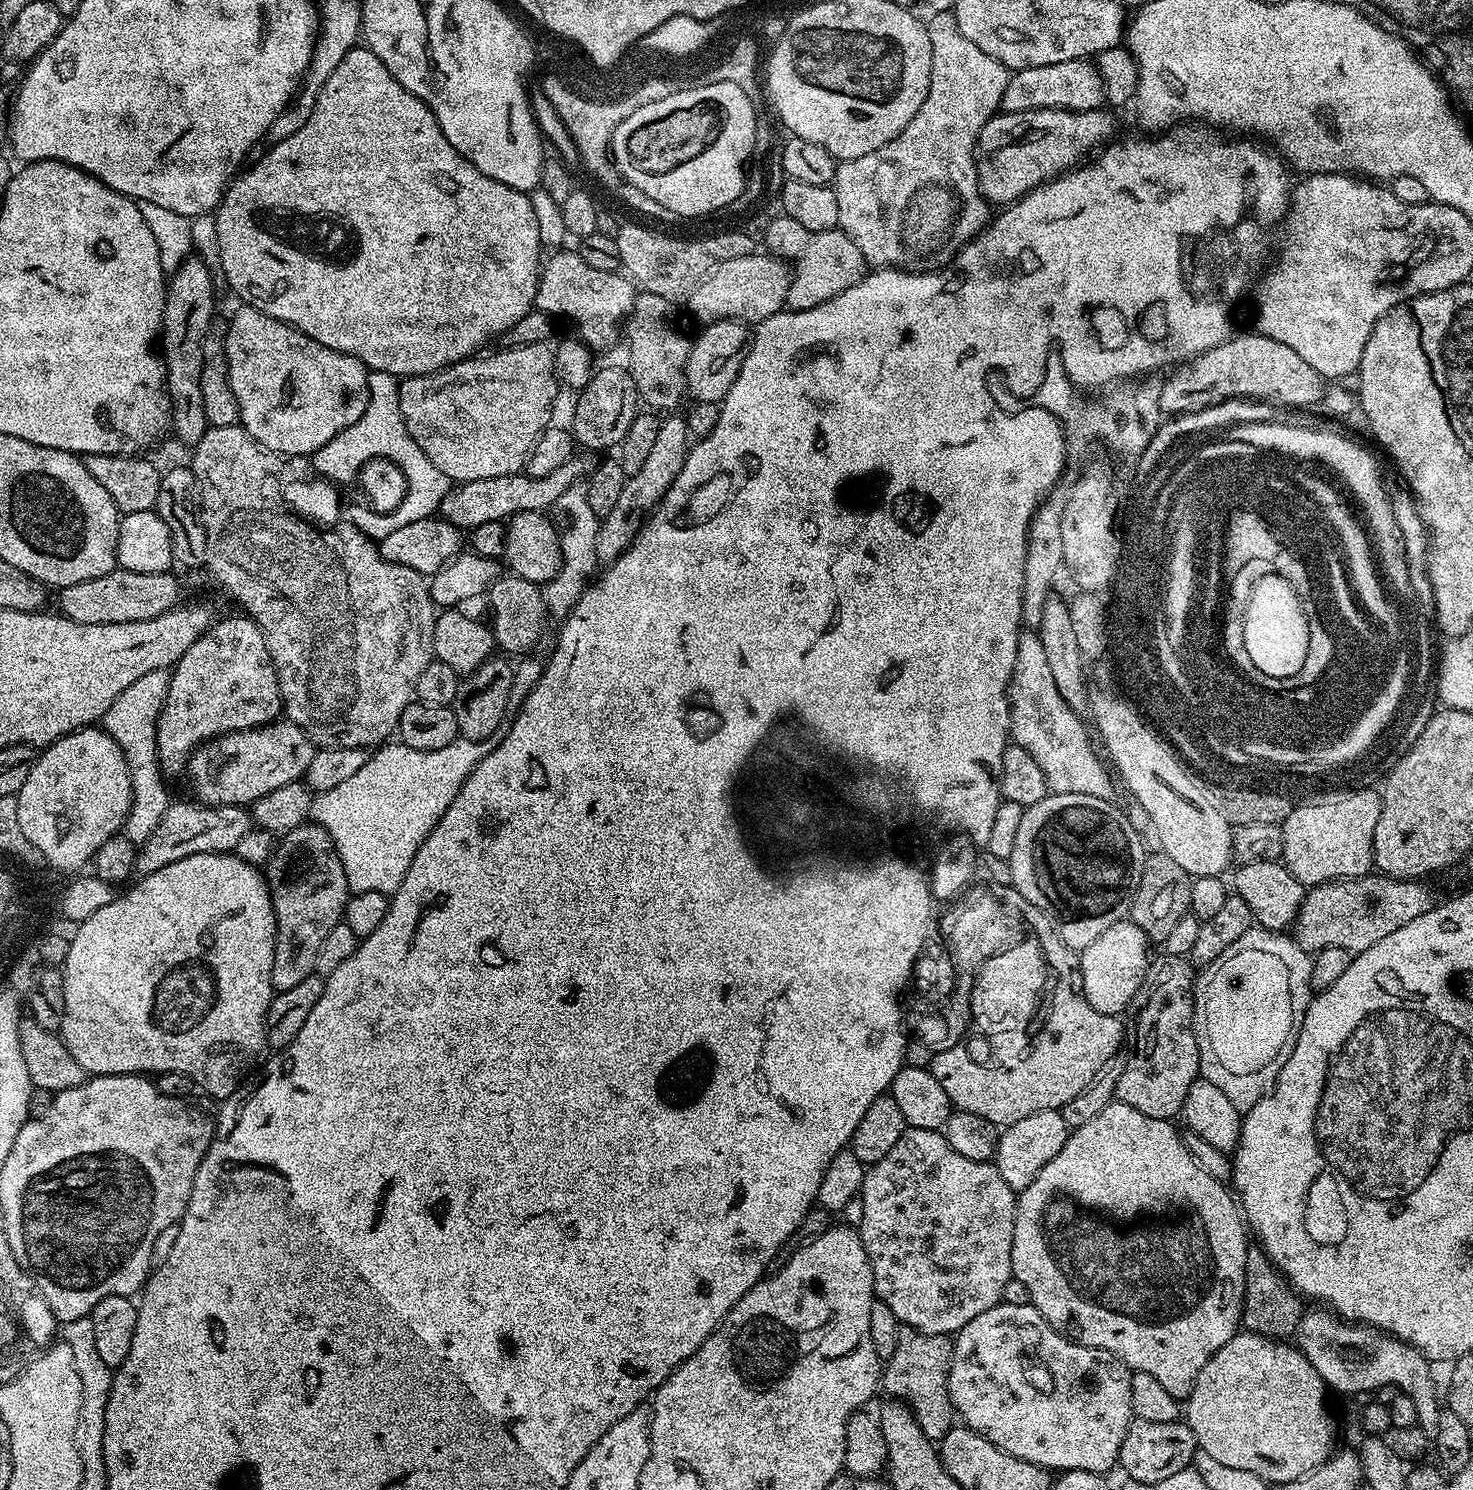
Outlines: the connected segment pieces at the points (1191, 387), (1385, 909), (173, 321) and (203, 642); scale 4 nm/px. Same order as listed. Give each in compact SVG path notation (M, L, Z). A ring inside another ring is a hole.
M1249 330L1245 336L1229 335L1228 339L1221 340L1218 346L1206 350L1202 355L1177 367L1173 372L1176 373L1161 388L1158 388L1158 407L1161 413L1169 417L1177 416L1181 412L1202 410L1236 397L1267 401L1288 410L1289 408L1304 408L1307 404L1316 406L1321 403L1321 397L1326 389L1322 377L1302 357L1294 354L1290 346L1282 346L1282 342L1274 342L1274 338L1266 338L1252 330Z
M1369 874L1309 887L1296 915L1296 946L1304 954L1315 954L1330 946L1345 948L1353 954L1370 950L1374 942L1382 942L1398 926L1407 926L1436 907L1438 897L1424 884L1427 883L1420 880L1393 880L1383 874Z
M189 258L182 262L179 272L171 273L164 294L164 322L158 336L164 362L164 381L172 407L171 431L187 446L195 446L209 428L202 402L202 362L204 336L214 318L216 300L212 297L212 272L203 259Z
M239 615L228 616L225 620L217 619L171 669L166 702L162 706L156 731L156 757L160 759L160 770L165 777L171 778L187 769L188 759L207 740L228 732L260 728L281 719L280 687L268 647L264 644L264 631L252 621L251 616Z

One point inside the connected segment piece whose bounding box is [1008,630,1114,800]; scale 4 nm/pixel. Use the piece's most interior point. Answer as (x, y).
(1043, 723)

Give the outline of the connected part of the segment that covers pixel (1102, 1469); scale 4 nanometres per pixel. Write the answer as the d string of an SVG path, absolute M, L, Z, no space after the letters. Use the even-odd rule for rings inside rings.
M1023 1302L1024 1304L1008 1303L995 1304L990 1310L978 1314L978 1318L970 1318L970 1322L966 1322L966 1326L962 1326L962 1330L955 1333L952 1346L952 1365L948 1379L948 1389L950 1390L955 1415L959 1419L961 1416L964 1419L961 1421L967 1427L985 1436L995 1448L1000 1448L1006 1454L1010 1454L1019 1460L1037 1464L1040 1468L1055 1470L1057 1473L1086 1470L1087 1472L1108 1474L1112 1467L1114 1469L1117 1467L1122 1438L1126 1438L1126 1430L1132 1425L1134 1419L1130 1406L1132 1372L1114 1354L1110 1354L1101 1348L1075 1344L1073 1340L1069 1340L1061 1332L1055 1332L1050 1326L1050 1322L1046 1322L1046 1318L1042 1318L1042 1314L1030 1302Z

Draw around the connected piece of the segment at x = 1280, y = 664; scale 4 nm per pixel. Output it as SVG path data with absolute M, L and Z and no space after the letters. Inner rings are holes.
M1263 576L1258 578L1257 584L1250 594L1246 618L1242 621L1244 635L1242 641L1245 644L1246 654L1249 660L1264 672L1272 672L1275 676L1285 676L1287 672L1296 672L1296 668L1302 667L1306 661L1308 646L1308 624L1304 607L1300 605L1300 599L1296 596L1296 590L1292 588L1290 582L1281 576Z

